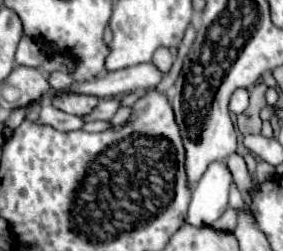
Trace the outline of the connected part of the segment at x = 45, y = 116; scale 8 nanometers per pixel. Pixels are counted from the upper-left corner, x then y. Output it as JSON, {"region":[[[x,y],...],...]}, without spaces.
{"region":[[[44,100],[40,104],[40,116],[36,120],[36,124],[46,124],[46,126],[52,126],[60,132],[68,132],[68,130],[78,130],[82,128],[84,124],[84,118],[82,116],[72,116],[72,114],[66,114],[58,108],[54,108],[48,100]]]}

